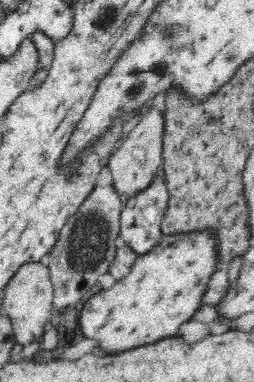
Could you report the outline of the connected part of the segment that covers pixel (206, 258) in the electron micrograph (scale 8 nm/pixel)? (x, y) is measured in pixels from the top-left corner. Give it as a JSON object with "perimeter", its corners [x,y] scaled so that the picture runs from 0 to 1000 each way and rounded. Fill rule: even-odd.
{"perimeter":[[[835,602],[650,615],[618,644],[587,660],[543,668],[531,691],[492,728],[469,730],[429,757],[378,762],[346,772],[335,801],[311,822],[319,869],[382,890],[398,911],[429,921],[484,921],[563,901],[618,895],[634,885],[689,880],[705,853],[768,827],[783,801],[799,801],[799,770],[862,691],[854,668],[854,615]]]}

